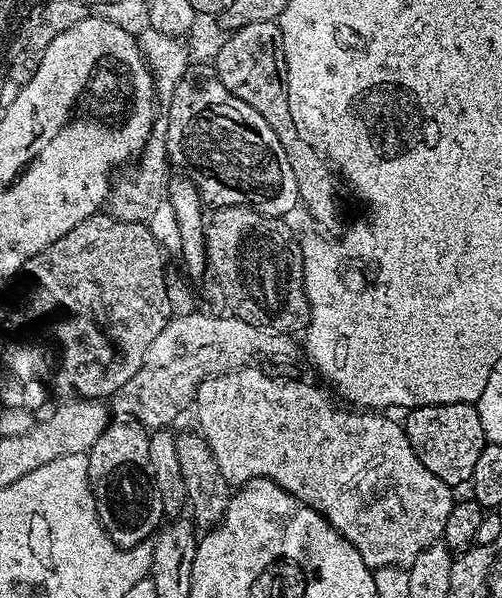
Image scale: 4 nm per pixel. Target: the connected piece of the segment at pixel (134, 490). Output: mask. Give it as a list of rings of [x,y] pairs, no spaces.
[[[115,414],[104,433],[100,433],[93,452],[88,454],[88,481],[94,504],[102,528],[118,547],[135,547],[147,542],[164,519],[160,493],[156,493],[150,472],[149,440],[147,428],[136,417]]]

